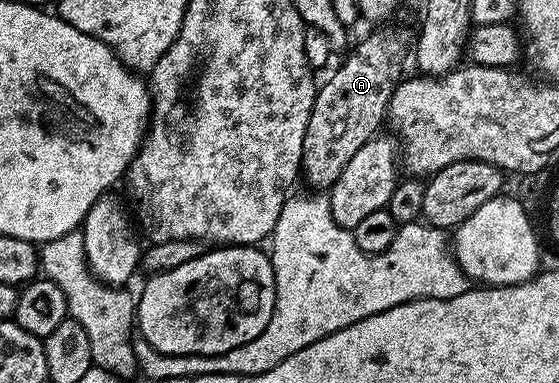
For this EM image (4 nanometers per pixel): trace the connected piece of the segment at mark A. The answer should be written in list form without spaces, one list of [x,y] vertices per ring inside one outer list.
[[[380,27],[369,35],[365,41],[360,41],[356,46],[351,46],[352,54],[337,67],[332,73],[332,78],[328,82],[321,84],[316,90],[314,107],[310,111],[310,119],[306,123],[306,135],[304,136],[304,146],[302,147],[302,159],[300,167],[303,180],[308,180],[313,190],[328,191],[342,175],[342,167],[354,159],[358,147],[362,147],[366,142],[381,132],[380,124],[385,124],[388,115],[388,104],[394,95],[396,86],[402,80],[400,72],[404,69],[404,56],[409,56],[410,41],[407,41],[396,29],[386,29]]]

